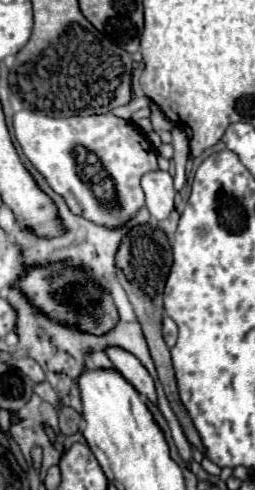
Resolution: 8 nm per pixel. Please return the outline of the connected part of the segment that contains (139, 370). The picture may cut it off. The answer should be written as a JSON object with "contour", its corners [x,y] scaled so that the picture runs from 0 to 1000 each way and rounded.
{"contour":[[[427,706],[412,710],[412,722],[443,739],[443,747],[467,751],[467,759],[529,788],[529,796],[545,796],[545,804],[584,808],[600,820],[616,816],[600,771],[584,767],[576,751],[514,718],[482,714],[475,706]]]}

